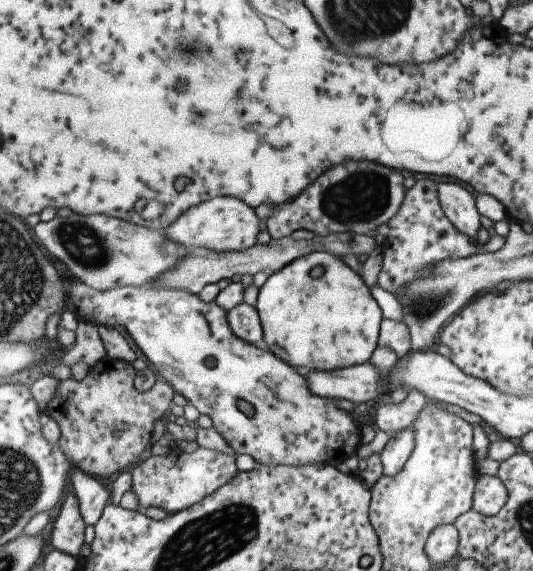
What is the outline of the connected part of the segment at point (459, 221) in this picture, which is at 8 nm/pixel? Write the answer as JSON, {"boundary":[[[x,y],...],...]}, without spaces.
{"boundary":[[[454,182],[436,184],[438,204],[450,224],[466,238],[476,239],[480,222],[474,196]]]}

